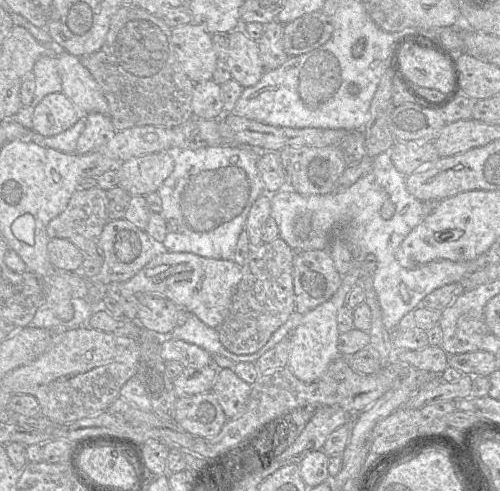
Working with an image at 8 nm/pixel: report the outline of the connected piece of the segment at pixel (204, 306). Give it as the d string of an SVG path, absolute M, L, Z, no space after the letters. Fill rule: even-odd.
M159 249L154 258L128 281L116 285L116 293L122 296L154 293L173 301L178 307L195 314L209 327L218 329L230 311L233 296L241 280L241 267L233 259L206 258L188 252L170 252Z

